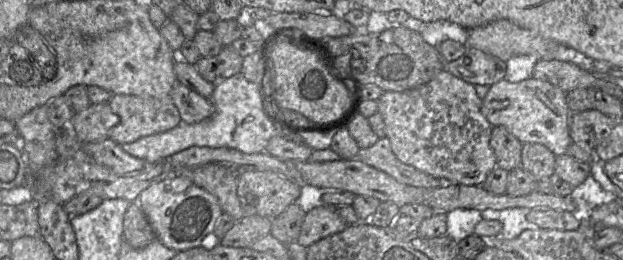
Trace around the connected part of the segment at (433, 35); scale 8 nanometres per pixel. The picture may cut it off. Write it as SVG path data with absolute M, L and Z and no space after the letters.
M410 16L401 26L418 32L424 41L433 47L438 47L447 39L465 44L468 38L467 29L461 27L457 23L445 20L423 22Z

